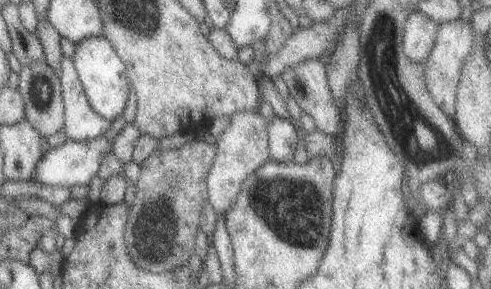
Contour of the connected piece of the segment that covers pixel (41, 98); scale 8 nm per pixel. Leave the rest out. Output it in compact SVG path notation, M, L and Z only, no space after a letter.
M43 61L31 62L20 67L17 72L18 85L16 90L24 98L23 107L25 115L23 120L46 140L50 135L62 129L63 102L61 101L61 86L55 72Z

